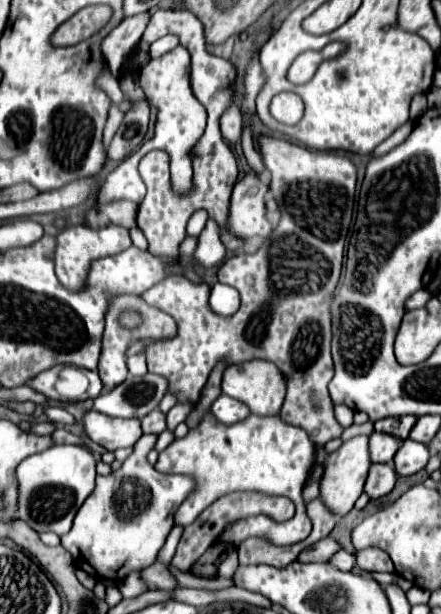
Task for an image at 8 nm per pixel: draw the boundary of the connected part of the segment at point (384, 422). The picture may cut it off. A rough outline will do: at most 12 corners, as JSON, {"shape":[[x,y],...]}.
{"shape":[[415,415],[375,421],[375,429],[407,439]]}

